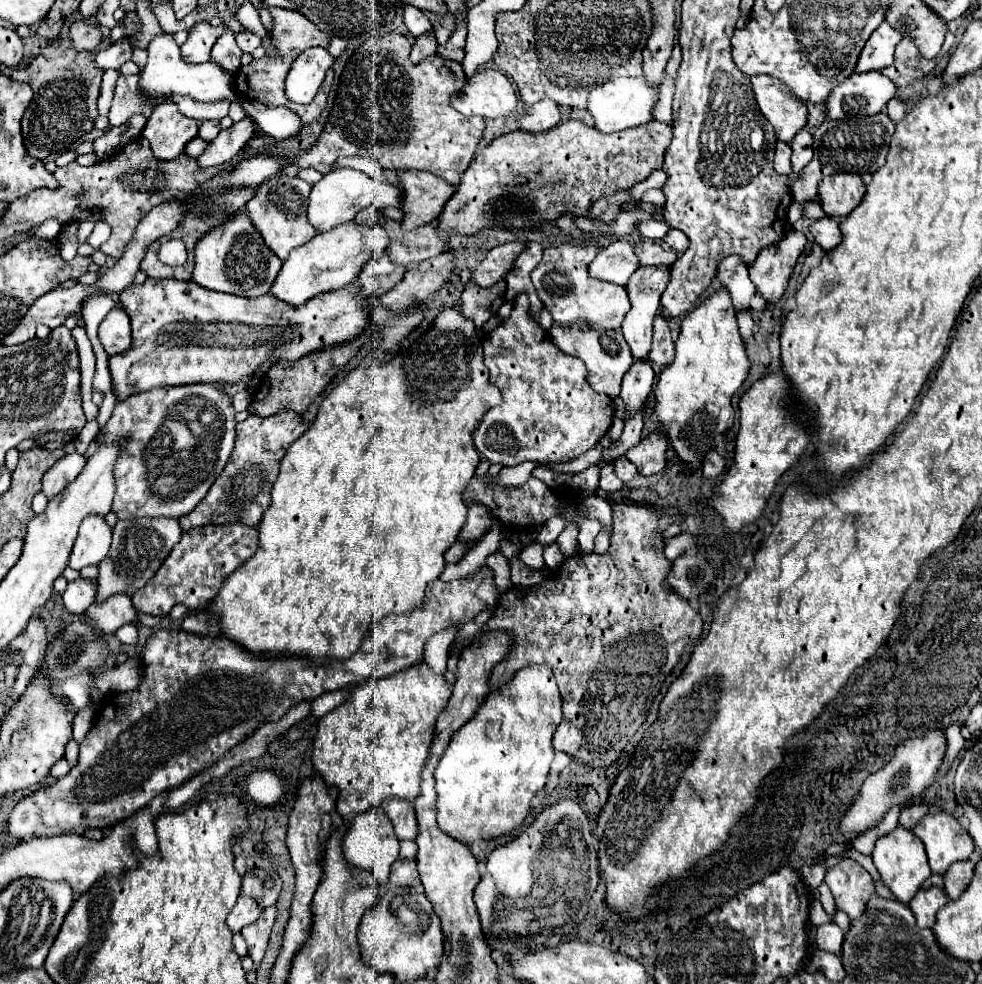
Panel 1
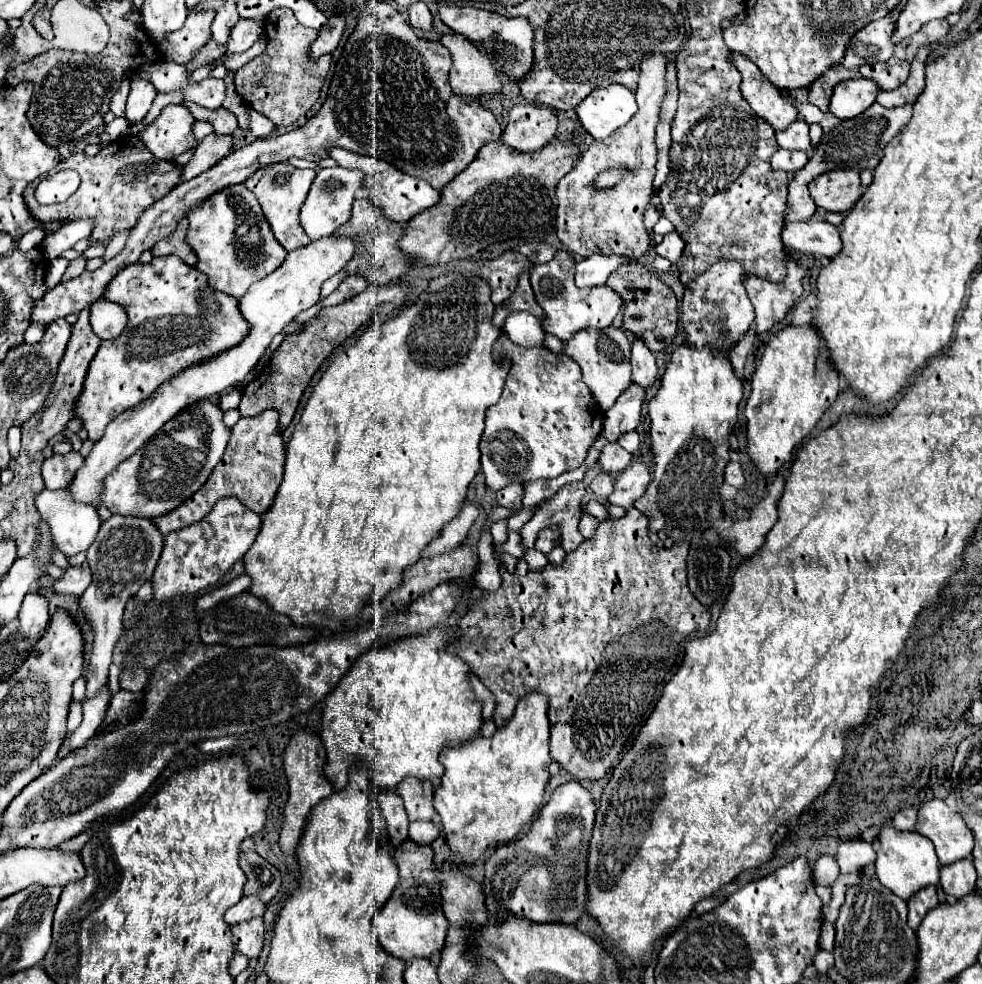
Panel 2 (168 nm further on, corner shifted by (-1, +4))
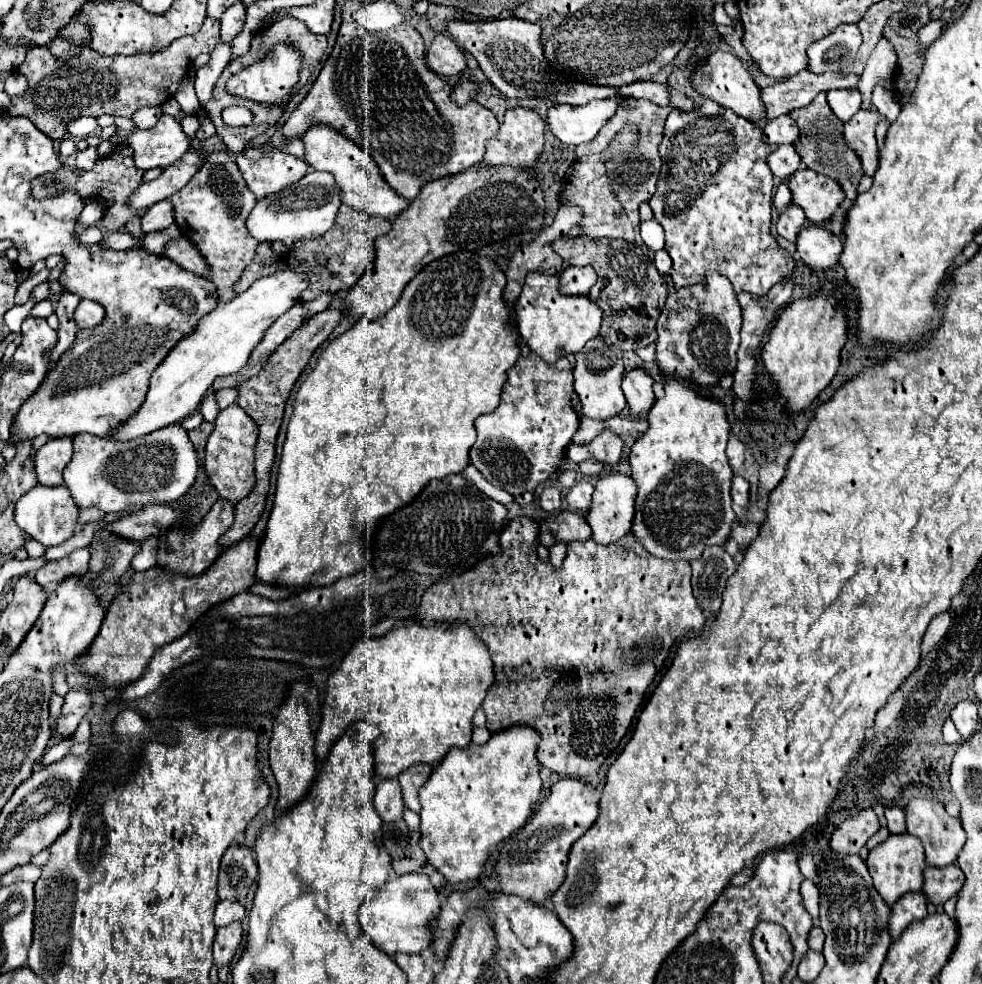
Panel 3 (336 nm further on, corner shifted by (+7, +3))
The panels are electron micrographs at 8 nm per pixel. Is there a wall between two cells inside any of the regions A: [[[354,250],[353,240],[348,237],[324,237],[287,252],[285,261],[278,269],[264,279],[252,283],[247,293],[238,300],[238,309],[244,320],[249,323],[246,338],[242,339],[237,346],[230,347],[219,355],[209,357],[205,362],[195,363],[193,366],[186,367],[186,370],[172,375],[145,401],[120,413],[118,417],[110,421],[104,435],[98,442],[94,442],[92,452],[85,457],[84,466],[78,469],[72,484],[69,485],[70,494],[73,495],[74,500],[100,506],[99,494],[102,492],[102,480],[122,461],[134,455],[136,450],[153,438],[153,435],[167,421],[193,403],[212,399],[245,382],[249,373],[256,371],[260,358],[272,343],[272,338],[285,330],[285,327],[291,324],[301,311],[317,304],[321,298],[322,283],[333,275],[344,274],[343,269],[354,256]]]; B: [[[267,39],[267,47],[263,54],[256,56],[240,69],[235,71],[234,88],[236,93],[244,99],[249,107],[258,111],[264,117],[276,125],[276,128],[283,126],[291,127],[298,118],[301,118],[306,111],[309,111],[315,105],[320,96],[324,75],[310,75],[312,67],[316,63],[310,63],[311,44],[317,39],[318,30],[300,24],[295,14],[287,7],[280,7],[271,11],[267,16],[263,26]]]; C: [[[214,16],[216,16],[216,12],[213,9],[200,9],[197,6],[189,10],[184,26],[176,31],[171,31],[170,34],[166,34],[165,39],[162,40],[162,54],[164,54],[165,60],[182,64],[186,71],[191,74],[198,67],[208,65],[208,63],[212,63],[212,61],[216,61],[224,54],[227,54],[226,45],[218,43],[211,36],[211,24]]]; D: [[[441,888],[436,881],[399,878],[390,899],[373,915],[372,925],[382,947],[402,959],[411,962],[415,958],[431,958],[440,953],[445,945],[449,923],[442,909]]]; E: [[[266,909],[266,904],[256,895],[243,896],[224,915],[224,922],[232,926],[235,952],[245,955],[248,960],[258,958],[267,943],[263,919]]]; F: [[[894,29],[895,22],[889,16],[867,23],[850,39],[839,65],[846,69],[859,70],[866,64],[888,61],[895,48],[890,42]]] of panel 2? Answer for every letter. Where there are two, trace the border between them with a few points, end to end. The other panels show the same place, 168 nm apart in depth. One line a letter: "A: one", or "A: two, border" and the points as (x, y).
A: one
B: one
C: two, border (211, 36), (201, 49), (183, 65)
D: one
E: two, border (262, 917), (254, 916), (232, 926)
F: one

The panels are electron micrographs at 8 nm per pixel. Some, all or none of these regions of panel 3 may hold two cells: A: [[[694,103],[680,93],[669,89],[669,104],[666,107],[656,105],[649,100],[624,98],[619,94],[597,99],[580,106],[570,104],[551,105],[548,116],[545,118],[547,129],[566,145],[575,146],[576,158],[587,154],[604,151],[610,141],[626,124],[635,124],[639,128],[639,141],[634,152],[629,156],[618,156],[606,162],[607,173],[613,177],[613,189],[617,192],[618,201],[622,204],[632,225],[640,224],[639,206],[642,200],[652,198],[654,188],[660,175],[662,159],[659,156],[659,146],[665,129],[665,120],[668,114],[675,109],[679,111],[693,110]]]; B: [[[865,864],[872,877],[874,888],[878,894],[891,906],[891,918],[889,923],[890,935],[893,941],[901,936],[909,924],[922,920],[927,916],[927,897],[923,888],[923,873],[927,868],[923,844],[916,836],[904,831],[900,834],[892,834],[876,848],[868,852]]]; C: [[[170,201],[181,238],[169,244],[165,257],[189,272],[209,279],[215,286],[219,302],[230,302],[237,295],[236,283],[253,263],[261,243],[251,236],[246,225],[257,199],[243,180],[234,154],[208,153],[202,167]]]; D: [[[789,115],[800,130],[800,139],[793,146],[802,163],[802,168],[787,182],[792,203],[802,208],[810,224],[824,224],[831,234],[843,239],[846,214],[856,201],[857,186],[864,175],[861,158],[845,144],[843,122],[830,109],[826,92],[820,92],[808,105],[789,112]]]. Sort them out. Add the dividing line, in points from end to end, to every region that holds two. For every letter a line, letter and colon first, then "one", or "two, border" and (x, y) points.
A: two, border (623, 99), (609, 120), (595, 136), (575, 147)
B: two, border (920, 890), (908, 891), (891, 907)
C: two, border (181, 237), (184, 236), (198, 250), (208, 269), (207, 277)
D: two, border (802, 166), (807, 166), (816, 172), (836, 179), (844, 193), (843, 200), (824, 223)

